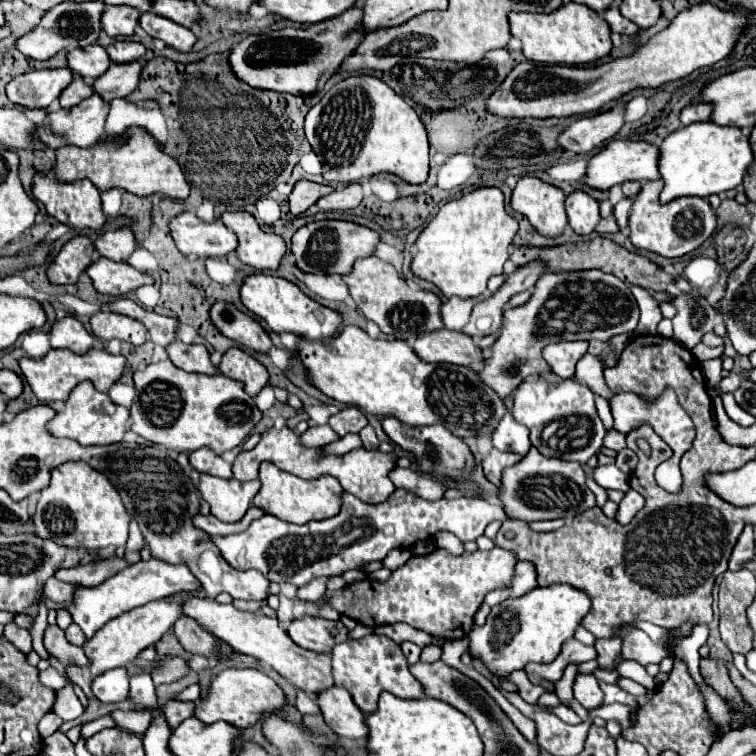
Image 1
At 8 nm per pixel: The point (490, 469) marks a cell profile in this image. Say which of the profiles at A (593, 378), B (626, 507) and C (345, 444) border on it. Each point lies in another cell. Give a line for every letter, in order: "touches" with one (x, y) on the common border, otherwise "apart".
A: apart
B: apart
C: apart

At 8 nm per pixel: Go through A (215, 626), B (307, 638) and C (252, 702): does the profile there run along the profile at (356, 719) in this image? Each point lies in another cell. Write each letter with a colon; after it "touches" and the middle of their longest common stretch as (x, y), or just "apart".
A: touches (325, 688)
B: apart
C: apart

